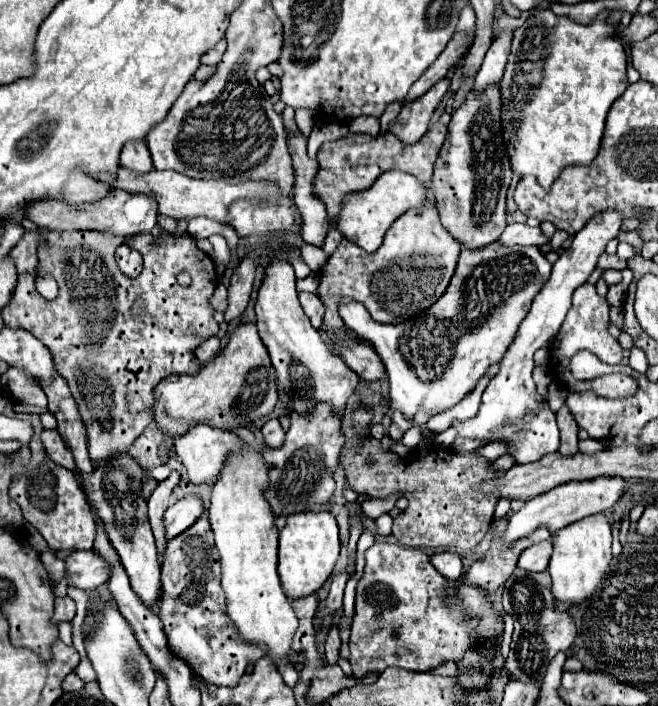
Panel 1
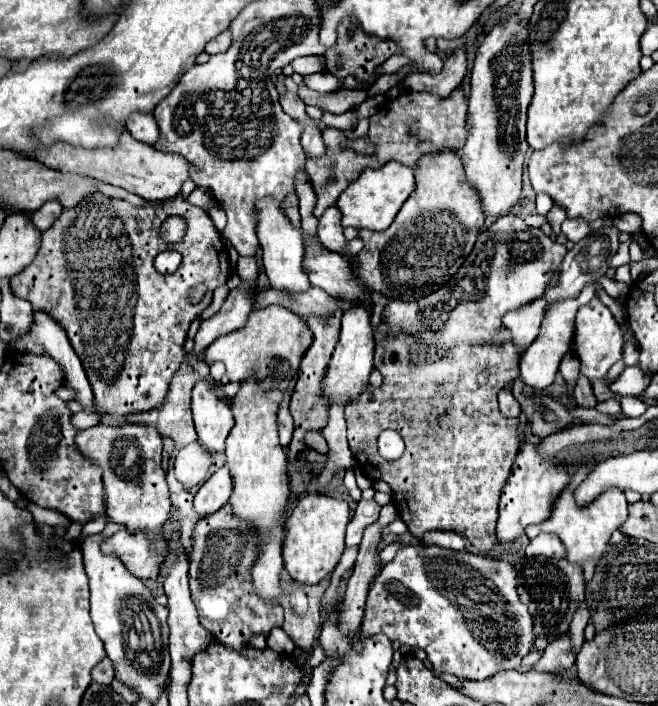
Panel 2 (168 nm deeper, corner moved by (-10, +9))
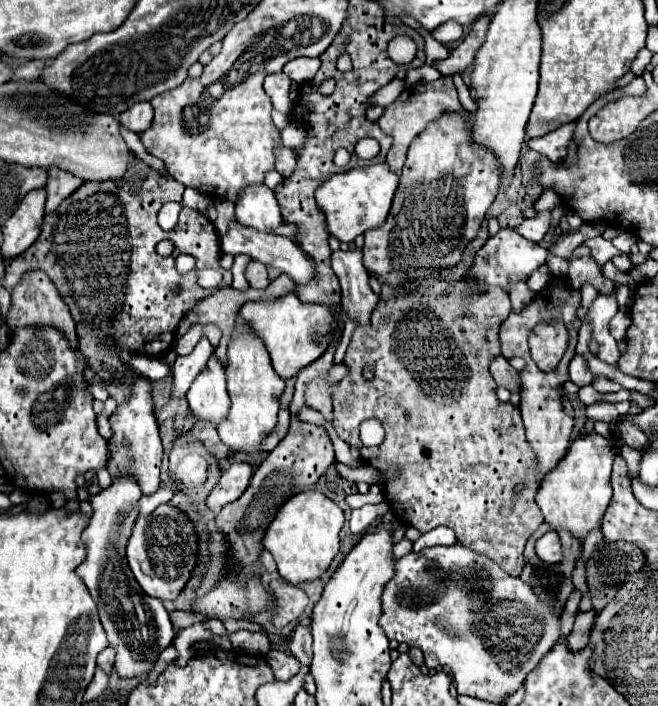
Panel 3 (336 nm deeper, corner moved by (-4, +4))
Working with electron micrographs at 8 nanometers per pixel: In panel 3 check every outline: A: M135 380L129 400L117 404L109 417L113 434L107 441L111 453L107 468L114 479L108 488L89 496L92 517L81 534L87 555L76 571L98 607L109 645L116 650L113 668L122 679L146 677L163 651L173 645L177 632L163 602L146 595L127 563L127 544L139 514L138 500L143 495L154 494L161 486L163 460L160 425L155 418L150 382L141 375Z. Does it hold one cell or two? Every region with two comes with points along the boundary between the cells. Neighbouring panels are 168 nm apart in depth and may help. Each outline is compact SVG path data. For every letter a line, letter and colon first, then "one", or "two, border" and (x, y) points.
A: two, border (114, 478), (120, 474), (128, 473), (135, 480), (143, 494)

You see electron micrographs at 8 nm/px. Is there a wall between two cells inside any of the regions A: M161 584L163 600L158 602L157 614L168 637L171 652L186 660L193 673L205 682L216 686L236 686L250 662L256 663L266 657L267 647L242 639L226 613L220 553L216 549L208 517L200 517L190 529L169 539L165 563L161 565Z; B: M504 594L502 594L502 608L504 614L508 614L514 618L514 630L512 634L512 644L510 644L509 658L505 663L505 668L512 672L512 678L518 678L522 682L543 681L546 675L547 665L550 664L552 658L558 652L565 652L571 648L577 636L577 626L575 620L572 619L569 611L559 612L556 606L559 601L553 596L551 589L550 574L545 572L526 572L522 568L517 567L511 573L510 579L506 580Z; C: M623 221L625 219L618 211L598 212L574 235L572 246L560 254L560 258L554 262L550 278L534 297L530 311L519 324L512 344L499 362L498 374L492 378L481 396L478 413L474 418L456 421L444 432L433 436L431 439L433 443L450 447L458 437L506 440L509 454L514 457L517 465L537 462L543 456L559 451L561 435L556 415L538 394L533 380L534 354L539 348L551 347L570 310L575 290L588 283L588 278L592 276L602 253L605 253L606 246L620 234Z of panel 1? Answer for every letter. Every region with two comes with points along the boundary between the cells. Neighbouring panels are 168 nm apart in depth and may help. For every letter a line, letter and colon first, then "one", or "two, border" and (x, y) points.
A: one
B: one
C: one

